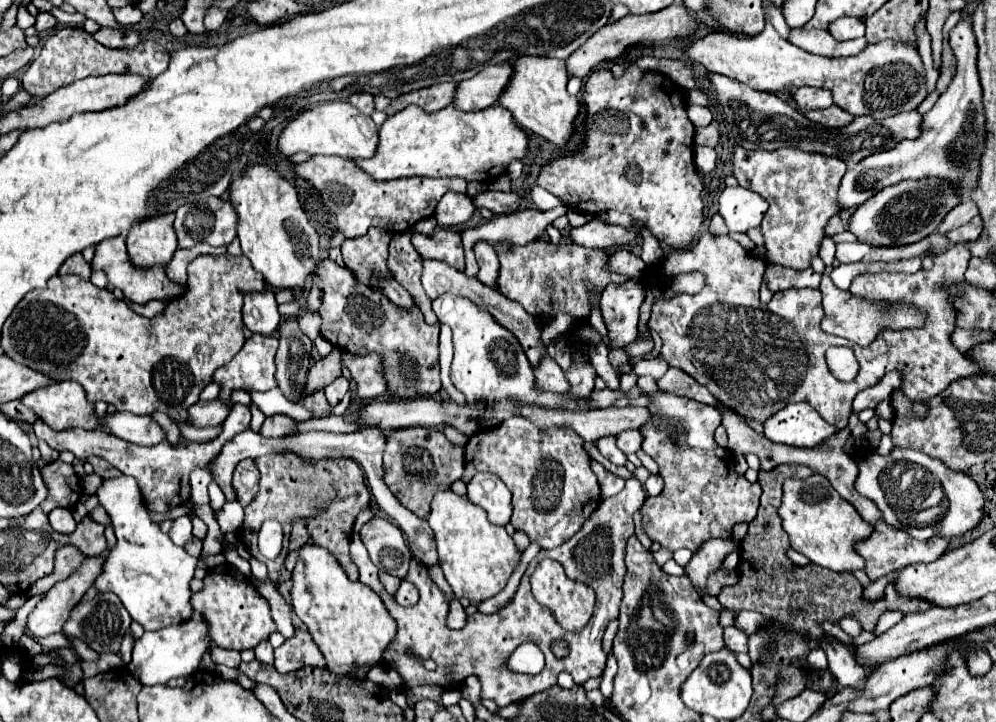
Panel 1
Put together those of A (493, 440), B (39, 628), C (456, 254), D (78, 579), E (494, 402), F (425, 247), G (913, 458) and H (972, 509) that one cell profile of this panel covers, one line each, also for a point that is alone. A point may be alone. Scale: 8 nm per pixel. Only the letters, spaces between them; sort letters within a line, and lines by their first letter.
A
B D
C F
E
G H

